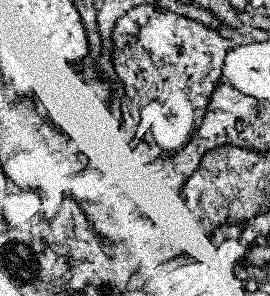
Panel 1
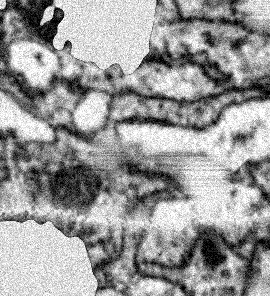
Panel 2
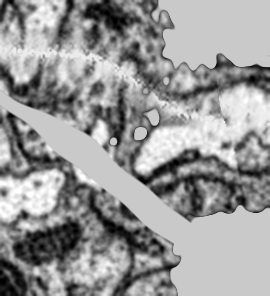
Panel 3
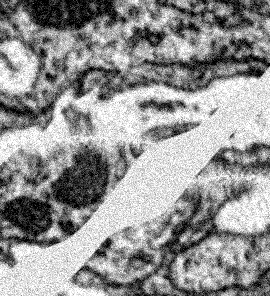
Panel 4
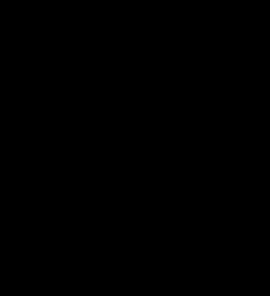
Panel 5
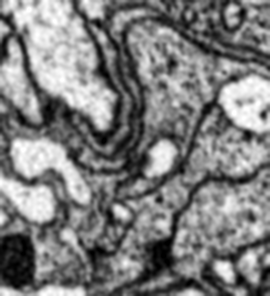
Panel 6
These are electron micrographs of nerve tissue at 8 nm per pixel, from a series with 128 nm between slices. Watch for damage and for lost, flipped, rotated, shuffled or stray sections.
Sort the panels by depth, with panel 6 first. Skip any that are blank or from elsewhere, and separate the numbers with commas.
6, 1, 3, 4, 2

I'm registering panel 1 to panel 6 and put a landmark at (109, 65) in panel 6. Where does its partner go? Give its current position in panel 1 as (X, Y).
(110, 55)

